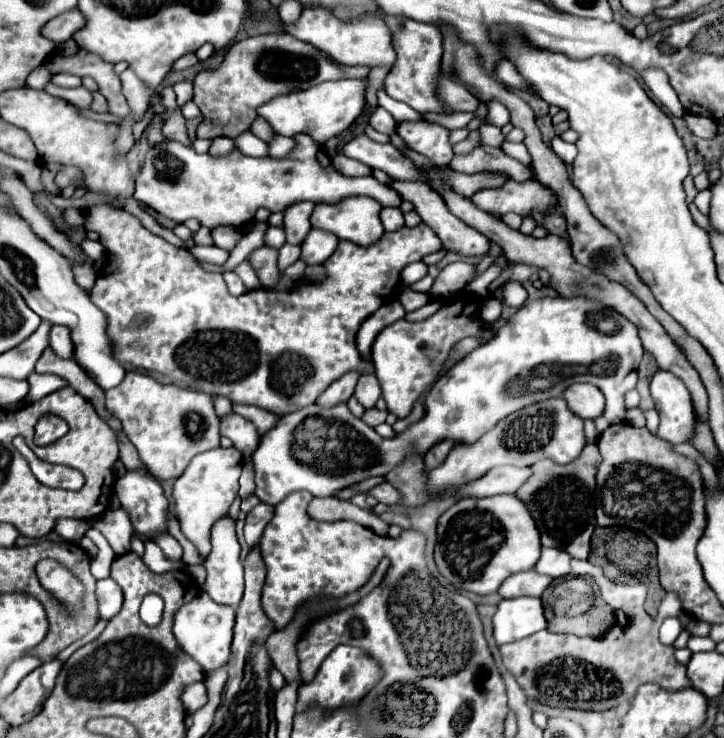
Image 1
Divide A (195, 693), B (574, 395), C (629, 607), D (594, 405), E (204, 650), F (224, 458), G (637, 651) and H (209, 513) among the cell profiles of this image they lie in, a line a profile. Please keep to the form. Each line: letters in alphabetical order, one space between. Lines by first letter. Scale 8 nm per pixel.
A
B D
C G
E
F H

